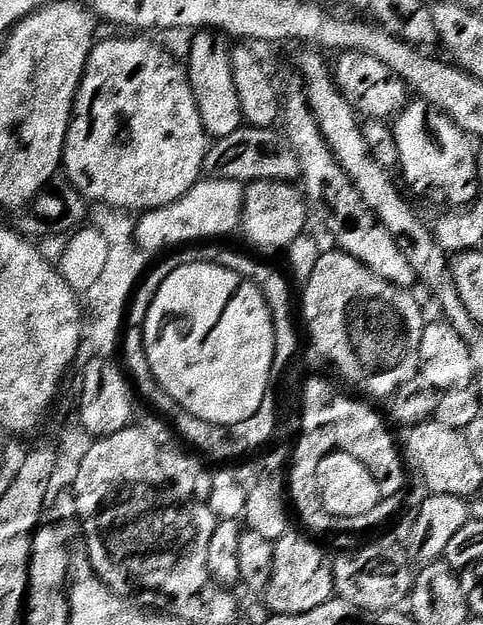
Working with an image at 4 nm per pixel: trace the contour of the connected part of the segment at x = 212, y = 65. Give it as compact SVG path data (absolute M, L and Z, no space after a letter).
M201 30L190 35L191 47L187 50L185 69L203 128L212 139L224 138L237 132L243 125L243 113L239 108L236 88L231 71L231 55L228 47L223 47L224 39L218 33Z

